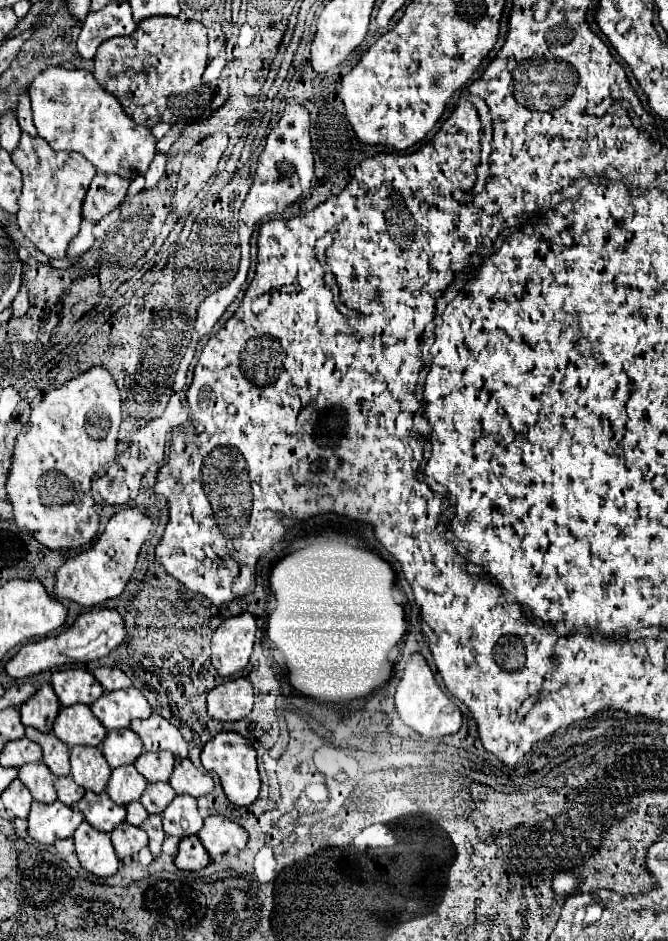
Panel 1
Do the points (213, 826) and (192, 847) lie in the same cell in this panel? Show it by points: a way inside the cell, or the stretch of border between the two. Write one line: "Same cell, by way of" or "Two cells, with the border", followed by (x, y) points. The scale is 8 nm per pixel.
Two cells, with the border (198, 835), (200, 842), (202, 842), (203, 847), (208, 851), (208, 854), (211, 856), (212, 860)

